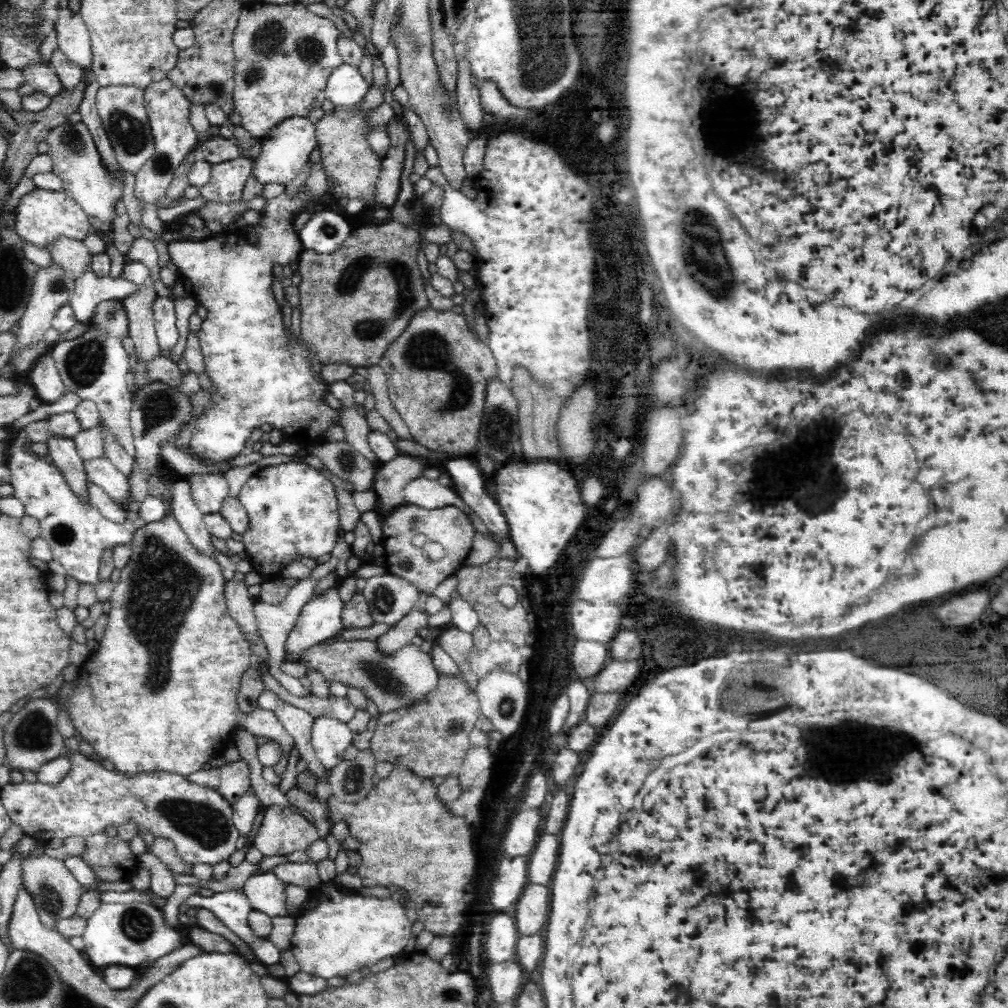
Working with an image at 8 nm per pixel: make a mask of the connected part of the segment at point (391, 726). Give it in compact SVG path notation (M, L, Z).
M438 672L438 688L428 702L379 715L370 749L377 761L409 768L419 777L457 777L472 746L469 736L480 714L477 693L467 685L462 674L446 676Z

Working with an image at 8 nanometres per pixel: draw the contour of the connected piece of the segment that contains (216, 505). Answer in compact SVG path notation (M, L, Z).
M202 474L186 478L190 483L191 495L202 514L218 513L228 496L228 483L223 475Z

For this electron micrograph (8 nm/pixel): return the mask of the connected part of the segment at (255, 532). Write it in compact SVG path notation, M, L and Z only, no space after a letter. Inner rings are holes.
M294 461L259 468L243 484L238 498L249 516L249 528L242 535L242 543L254 571L262 579L275 581L288 564L301 558L316 561L332 552L339 528L334 488L321 471Z

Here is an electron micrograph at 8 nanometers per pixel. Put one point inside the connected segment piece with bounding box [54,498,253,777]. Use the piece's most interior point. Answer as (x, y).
(160, 693)

